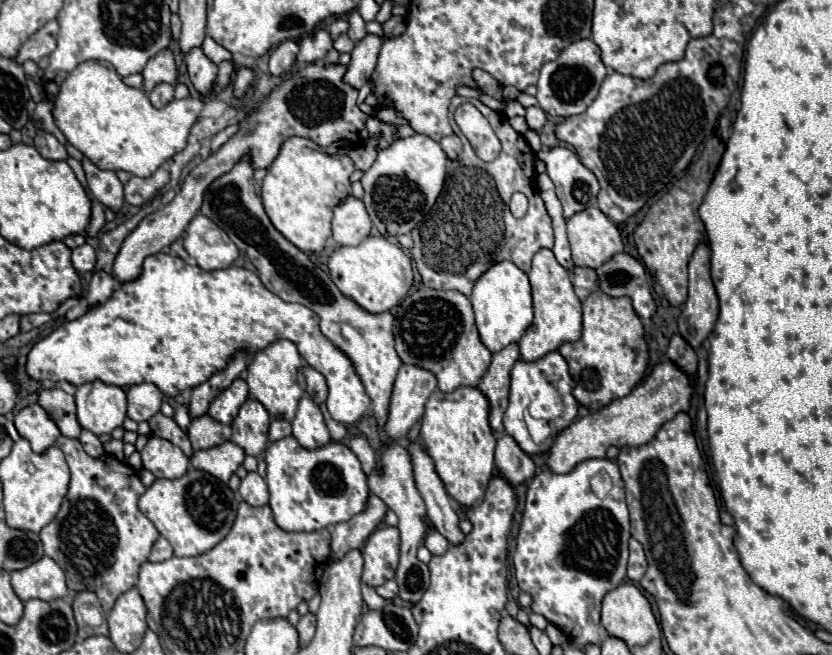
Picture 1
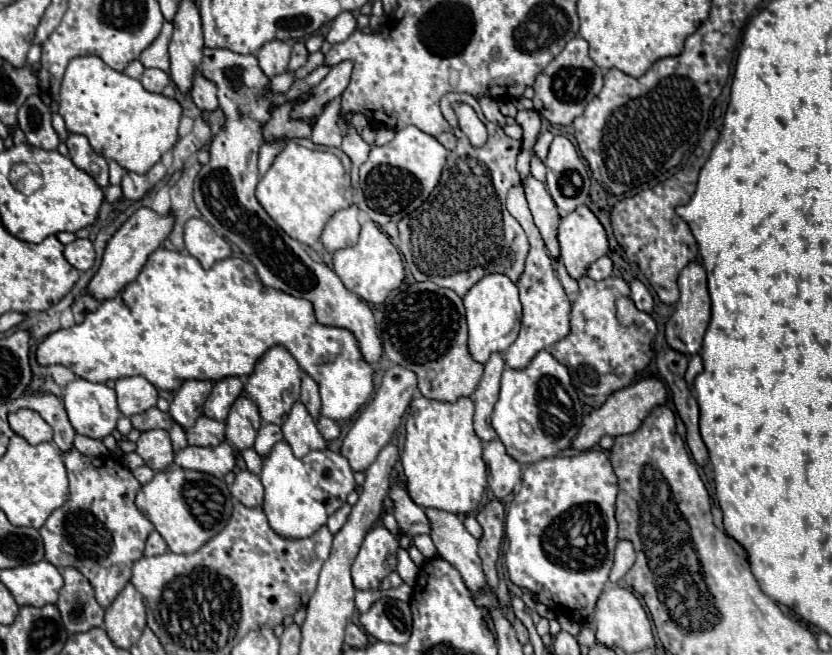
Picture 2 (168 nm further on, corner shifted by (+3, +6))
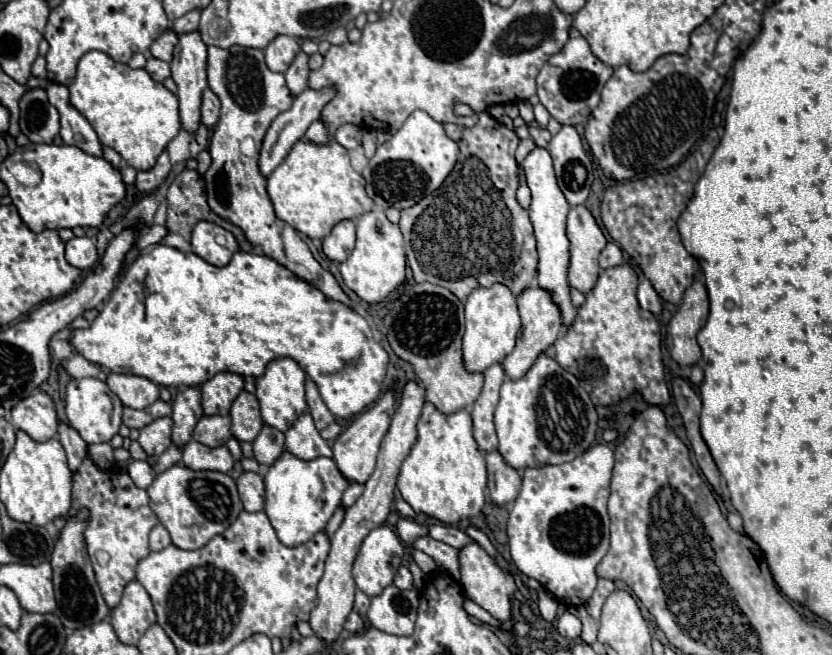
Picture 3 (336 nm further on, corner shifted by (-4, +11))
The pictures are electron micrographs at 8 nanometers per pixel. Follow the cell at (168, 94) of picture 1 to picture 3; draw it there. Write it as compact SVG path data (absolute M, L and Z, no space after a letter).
M148 55L148 63L146 63L144 69L146 69L148 75L150 75L154 81L158 81L158 83L162 83L166 77L170 77L170 65L168 65L166 61L154 59L154 57L150 57L150 55Z

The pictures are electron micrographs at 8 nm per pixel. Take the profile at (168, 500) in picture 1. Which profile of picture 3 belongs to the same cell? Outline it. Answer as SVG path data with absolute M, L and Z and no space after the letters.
M172 465L170 469L156 475L154 483L146 489L150 497L150 509L156 513L160 523L168 529L172 543L180 549L200 549L204 547L214 535L220 535L242 511L242 501L236 491L236 483L230 475L220 471L192 471L184 465Z

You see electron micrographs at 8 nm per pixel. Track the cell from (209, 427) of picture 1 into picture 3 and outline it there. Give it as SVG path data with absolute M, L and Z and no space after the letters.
M202 417L196 427L194 427L194 435L192 439L208 445L208 447L220 447L226 445L226 441L232 437L230 433L230 417Z

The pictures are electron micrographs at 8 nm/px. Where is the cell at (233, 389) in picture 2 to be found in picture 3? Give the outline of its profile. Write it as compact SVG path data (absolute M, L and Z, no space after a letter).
M218 373L200 389L204 415L228 415L234 399L244 389L244 379L236 373Z

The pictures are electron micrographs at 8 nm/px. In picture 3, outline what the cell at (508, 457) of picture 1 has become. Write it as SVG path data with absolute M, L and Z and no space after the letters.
M484 451L484 459L488 463L488 489L492 501L496 505L506 505L514 501L522 485L520 473L510 467L498 451Z

